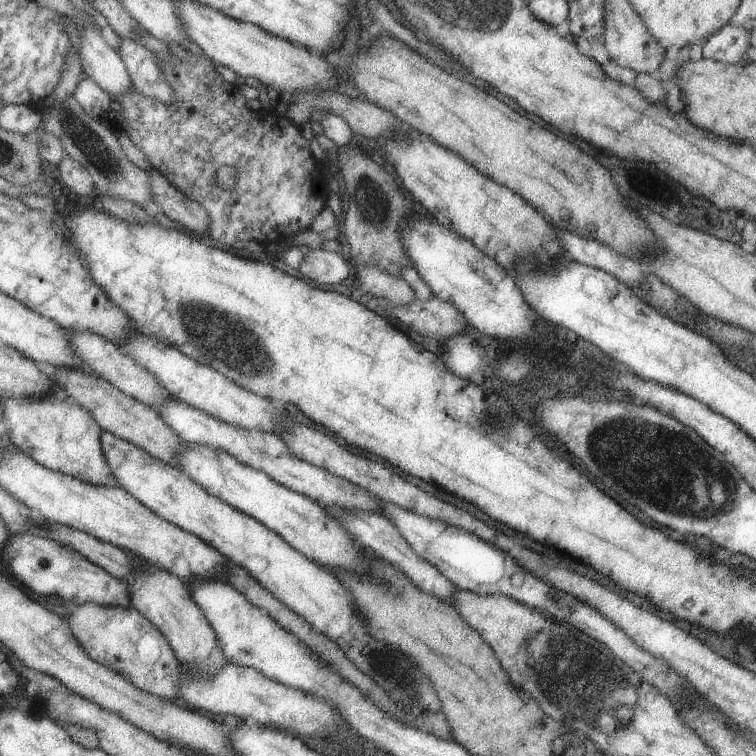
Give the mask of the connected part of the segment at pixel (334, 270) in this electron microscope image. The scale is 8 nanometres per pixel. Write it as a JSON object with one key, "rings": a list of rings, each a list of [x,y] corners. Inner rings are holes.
{"rings":[[[309,250],[299,266],[301,276],[305,280],[313,280],[317,284],[333,286],[347,278],[347,262],[341,258],[341,254],[325,252],[325,250]]]}

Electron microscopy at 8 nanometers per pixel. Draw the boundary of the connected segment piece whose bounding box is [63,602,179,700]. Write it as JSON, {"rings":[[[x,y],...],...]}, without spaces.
{"rings":[[[95,602],[77,604],[63,614],[75,642],[97,664],[127,678],[137,690],[161,700],[173,698],[179,682],[179,666],[165,636],[131,606],[105,606]]]}

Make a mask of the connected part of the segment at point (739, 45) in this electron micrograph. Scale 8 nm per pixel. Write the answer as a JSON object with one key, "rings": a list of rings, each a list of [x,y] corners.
{"rings":[[[723,24],[707,42],[703,42],[703,58],[721,64],[739,64],[747,60],[751,38],[743,26]]]}

